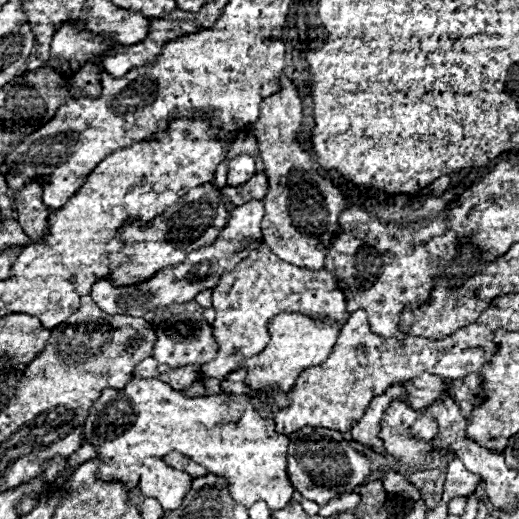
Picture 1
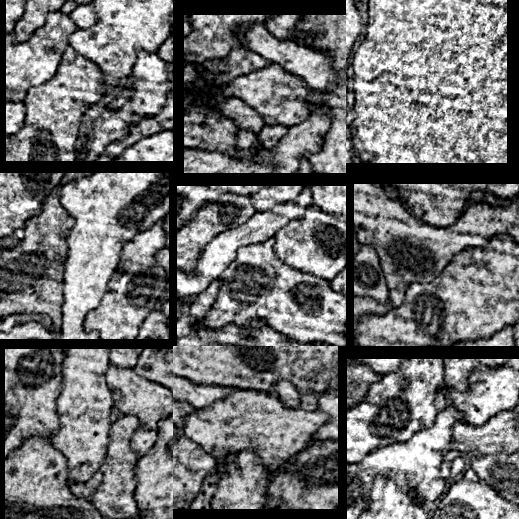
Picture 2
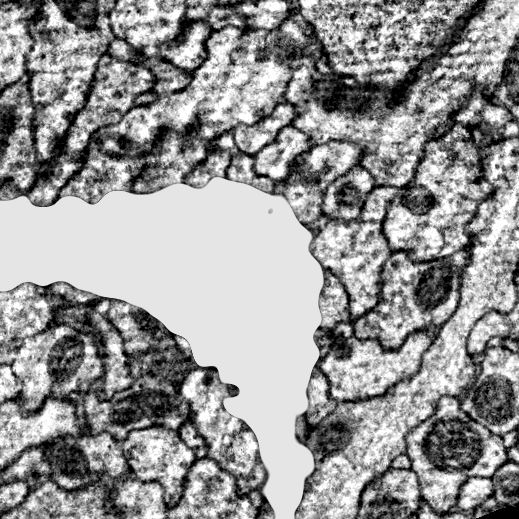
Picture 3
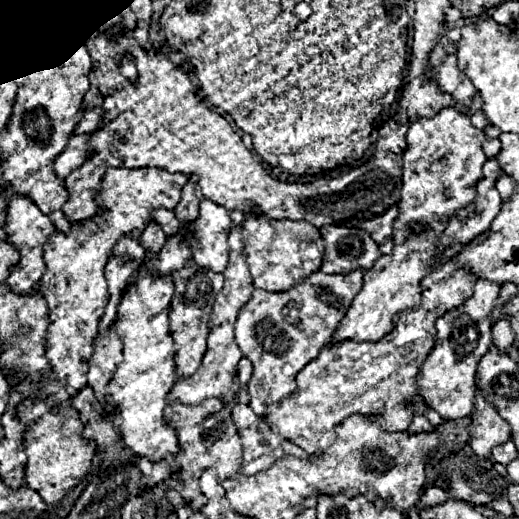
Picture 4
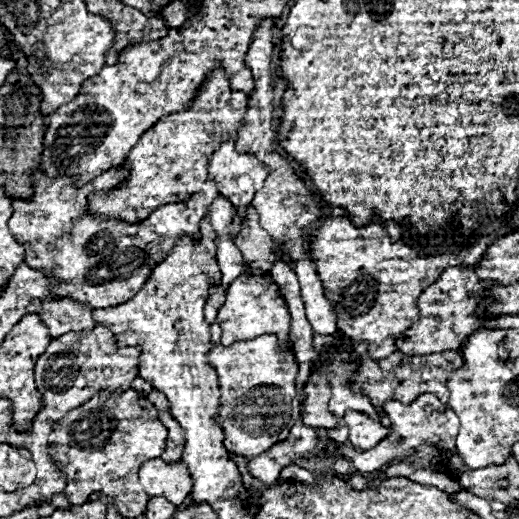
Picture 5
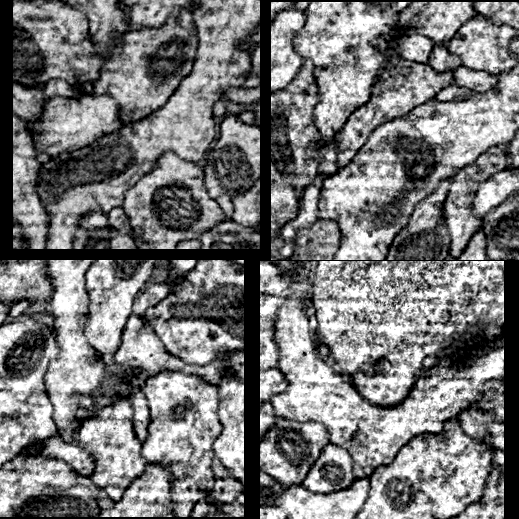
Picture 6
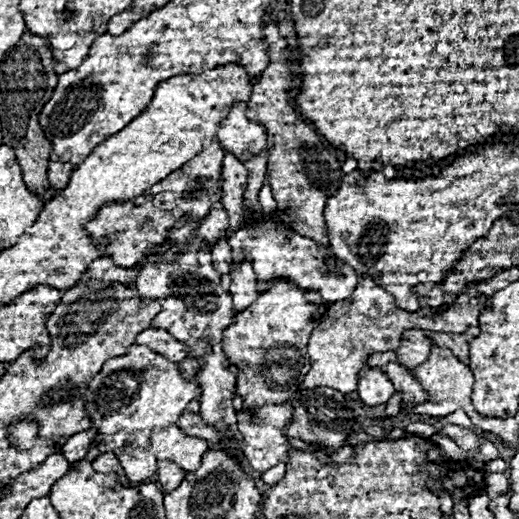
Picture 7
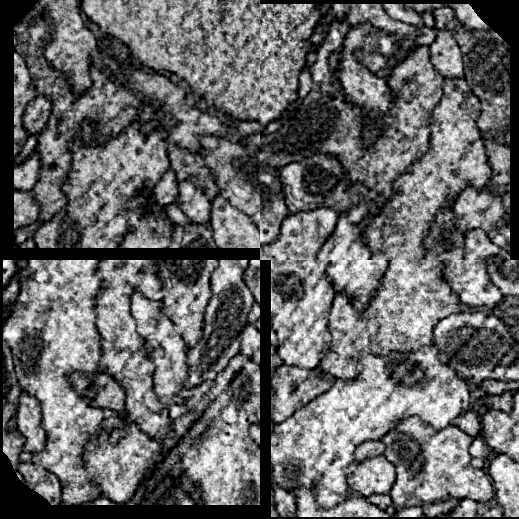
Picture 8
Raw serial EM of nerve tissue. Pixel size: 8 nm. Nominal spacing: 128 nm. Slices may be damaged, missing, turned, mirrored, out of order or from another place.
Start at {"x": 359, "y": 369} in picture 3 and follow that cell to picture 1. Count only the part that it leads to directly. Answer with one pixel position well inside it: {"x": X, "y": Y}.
{"x": 132, "y": 426}

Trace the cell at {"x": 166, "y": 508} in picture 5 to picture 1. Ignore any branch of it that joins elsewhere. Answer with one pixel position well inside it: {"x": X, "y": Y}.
{"x": 152, "y": 511}

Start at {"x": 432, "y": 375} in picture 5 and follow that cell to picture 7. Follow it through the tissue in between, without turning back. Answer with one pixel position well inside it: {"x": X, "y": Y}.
{"x": 459, "y": 345}

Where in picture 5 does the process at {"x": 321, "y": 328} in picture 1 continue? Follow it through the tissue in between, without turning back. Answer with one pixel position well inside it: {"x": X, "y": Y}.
{"x": 259, "y": 407}

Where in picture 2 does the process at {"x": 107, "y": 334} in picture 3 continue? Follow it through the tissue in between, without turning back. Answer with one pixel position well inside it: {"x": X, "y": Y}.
{"x": 142, "y": 184}

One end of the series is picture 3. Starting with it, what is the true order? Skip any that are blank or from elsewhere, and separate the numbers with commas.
3, 6, 2, 4, 8, 1, 7, 5

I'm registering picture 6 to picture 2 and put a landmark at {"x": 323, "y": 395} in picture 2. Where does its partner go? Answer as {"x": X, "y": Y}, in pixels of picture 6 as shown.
{"x": 95, "y": 87}

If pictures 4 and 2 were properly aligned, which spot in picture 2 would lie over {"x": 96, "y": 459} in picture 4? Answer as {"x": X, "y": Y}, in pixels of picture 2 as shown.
{"x": 27, "y": 242}

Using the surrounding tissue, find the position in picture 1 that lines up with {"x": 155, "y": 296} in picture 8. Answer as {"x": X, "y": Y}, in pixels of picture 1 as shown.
{"x": 150, "y": 215}

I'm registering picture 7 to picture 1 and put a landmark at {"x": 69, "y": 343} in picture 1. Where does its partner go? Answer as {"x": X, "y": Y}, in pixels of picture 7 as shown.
{"x": 78, "y": 310}

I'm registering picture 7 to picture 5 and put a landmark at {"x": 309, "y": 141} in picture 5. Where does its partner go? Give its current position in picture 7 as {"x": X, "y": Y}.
{"x": 313, "y": 102}

